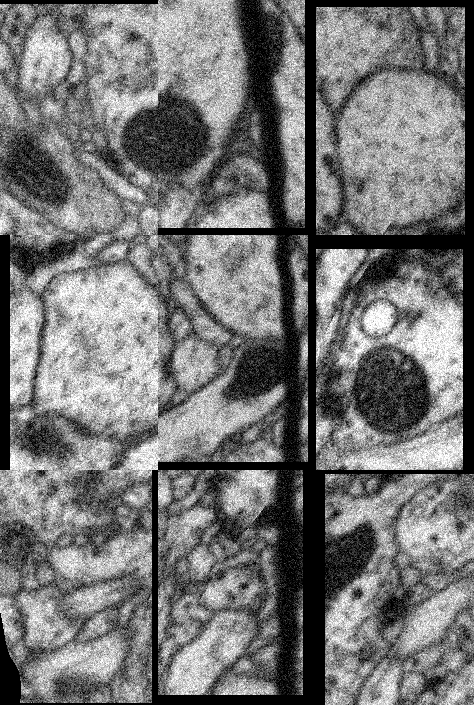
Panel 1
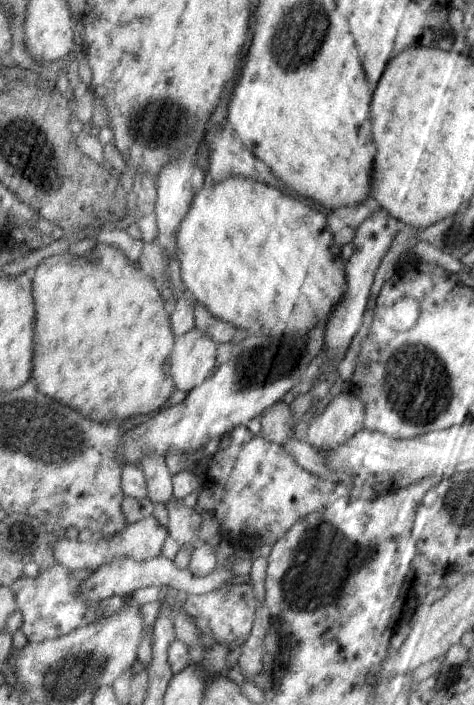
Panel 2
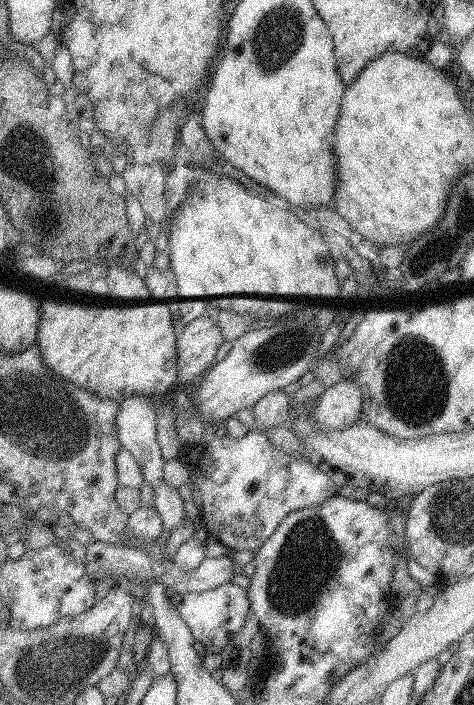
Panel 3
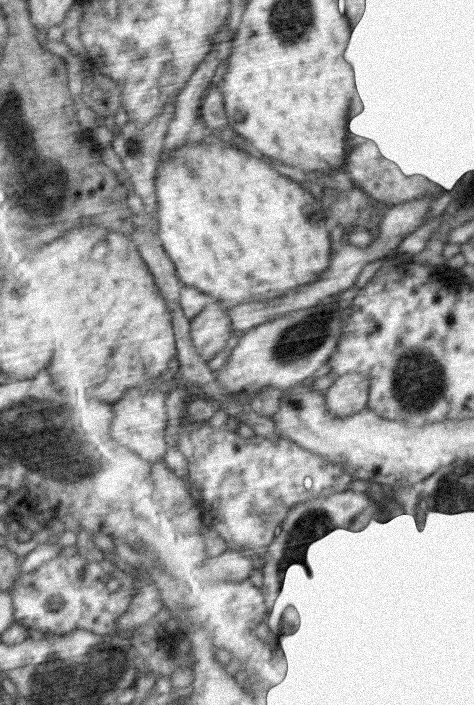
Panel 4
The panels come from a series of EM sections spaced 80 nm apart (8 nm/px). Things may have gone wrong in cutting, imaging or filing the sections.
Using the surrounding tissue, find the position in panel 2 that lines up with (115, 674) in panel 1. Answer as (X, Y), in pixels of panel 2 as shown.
(117, 667)

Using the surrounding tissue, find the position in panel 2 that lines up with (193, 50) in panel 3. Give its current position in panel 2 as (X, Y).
(214, 44)

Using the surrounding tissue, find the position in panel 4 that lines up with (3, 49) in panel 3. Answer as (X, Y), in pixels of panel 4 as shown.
(20, 45)

